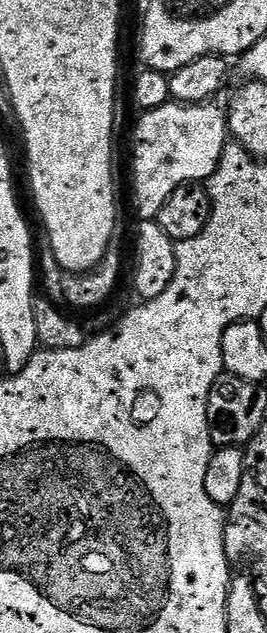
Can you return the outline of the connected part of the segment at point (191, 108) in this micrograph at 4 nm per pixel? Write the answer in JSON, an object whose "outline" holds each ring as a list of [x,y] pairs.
{"outline":[[[168,103],[160,109],[149,109],[142,114],[135,129],[135,201],[139,204],[139,217],[158,218],[161,207],[173,191],[182,185],[206,182],[215,173],[223,148],[229,144],[227,113],[219,110],[215,103]]]}

